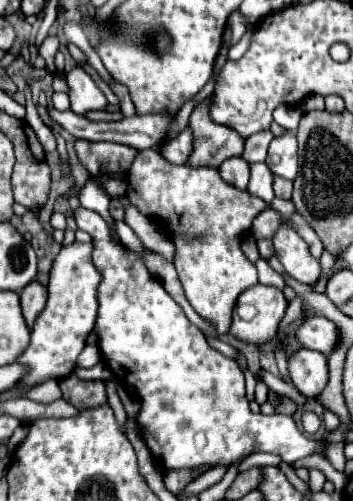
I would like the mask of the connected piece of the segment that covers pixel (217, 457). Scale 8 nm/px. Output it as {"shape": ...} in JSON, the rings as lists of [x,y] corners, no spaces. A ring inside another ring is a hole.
{"shape":[[[79,207],[75,211],[75,221],[79,229],[93,237],[91,257],[103,277],[97,293],[99,311],[93,327],[93,333],[97,335],[97,347],[101,349],[103,363],[115,373],[119,383],[123,383],[135,393],[135,397],[141,399],[137,423],[145,445],[165,471],[195,467],[203,463],[229,465],[241,455],[249,455],[251,451],[275,453],[285,463],[293,463],[309,455],[325,457],[329,443],[323,437],[307,439],[307,435],[297,429],[297,423],[291,415],[255,415],[249,409],[249,401],[245,397],[245,377],[239,365],[207,343],[205,335],[185,317],[183,309],[173,301],[163,285],[151,277],[139,255],[113,239],[111,229],[103,217]]]}

